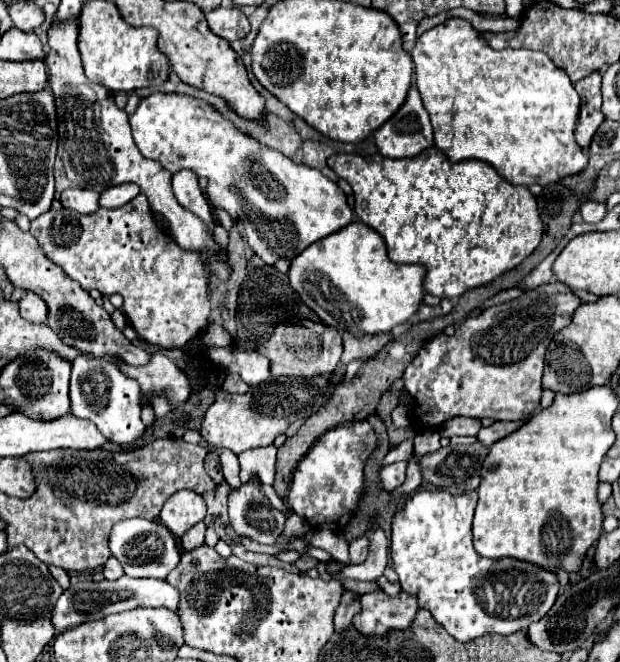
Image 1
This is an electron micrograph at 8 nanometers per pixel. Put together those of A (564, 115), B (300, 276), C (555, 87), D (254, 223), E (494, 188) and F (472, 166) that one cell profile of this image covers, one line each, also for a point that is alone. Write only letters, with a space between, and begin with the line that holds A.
A C
B
D
E F

